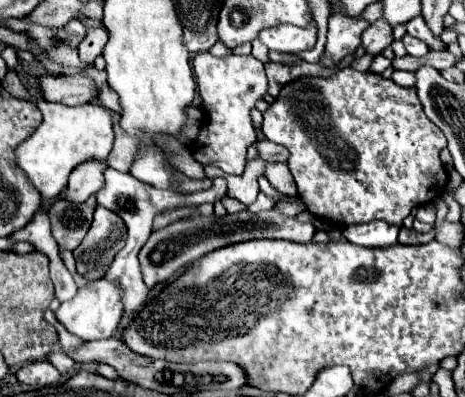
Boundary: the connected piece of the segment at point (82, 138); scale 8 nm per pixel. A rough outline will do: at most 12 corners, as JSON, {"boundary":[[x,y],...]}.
{"boundary":[[42,98],[16,164],[46,202],[90,158],[108,158],[112,116]]}

